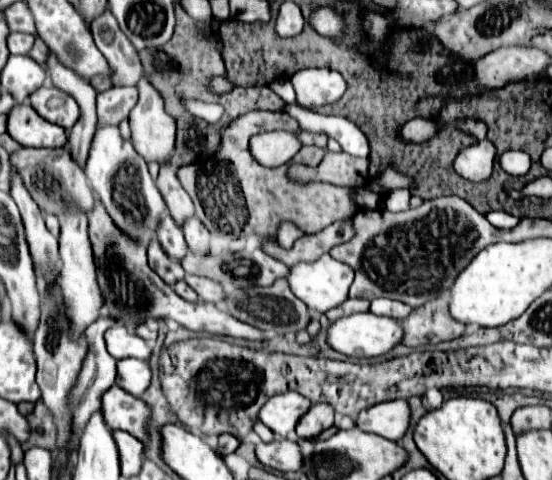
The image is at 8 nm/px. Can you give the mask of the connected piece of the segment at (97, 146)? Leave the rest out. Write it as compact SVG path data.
M105 126L95 132L85 174L93 192L97 194L97 198L101 198L105 210L113 218L115 226L131 240L149 246L149 242L157 238L155 232L161 218L167 214L167 206L147 170L147 162L133 150L133 144L129 140L121 138L117 126Z

